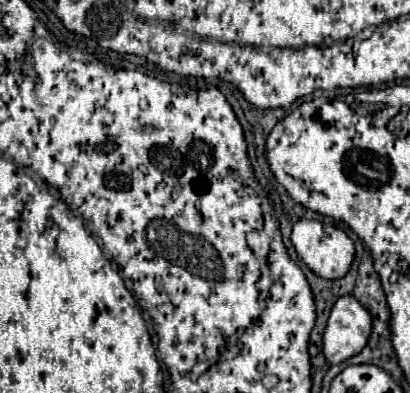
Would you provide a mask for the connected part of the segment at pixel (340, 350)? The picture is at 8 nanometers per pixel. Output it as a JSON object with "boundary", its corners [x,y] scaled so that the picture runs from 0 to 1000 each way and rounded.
{"boundary":[[[829,753],[785,855],[785,896],[805,926],[829,926],[868,906],[898,870],[907,809],[863,753]]]}

